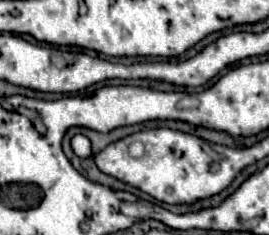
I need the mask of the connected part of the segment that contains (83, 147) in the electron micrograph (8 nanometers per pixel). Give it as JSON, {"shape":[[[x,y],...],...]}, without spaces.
{"shape":[[[77,134],[77,136],[71,140],[71,146],[73,146],[73,152],[75,152],[77,156],[81,156],[81,158],[91,156],[91,150],[89,150],[89,140],[87,140],[85,136]]]}

